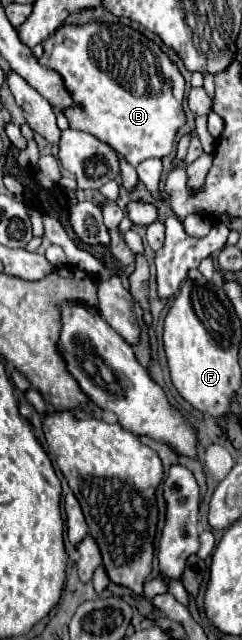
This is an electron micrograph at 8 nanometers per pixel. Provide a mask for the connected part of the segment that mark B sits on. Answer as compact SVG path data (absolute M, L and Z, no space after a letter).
M94 22L84 26L64 26L44 42L44 56L40 58L40 64L60 72L72 98L82 104L82 108L70 108L64 112L70 120L70 128L94 134L98 140L124 154L132 166L138 166L146 158L164 158L172 154L176 134L186 124L182 110L184 78L154 40L124 24Z

